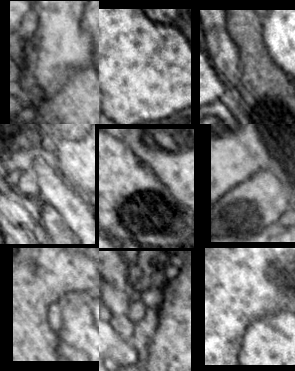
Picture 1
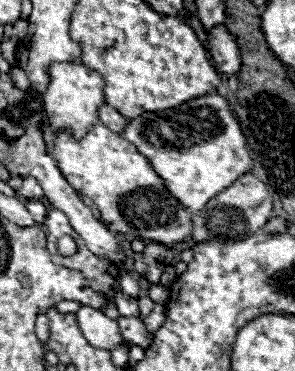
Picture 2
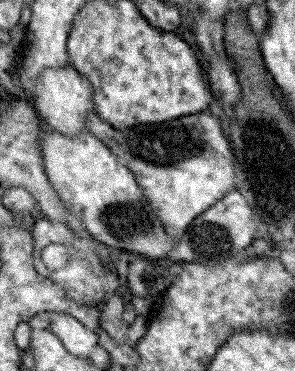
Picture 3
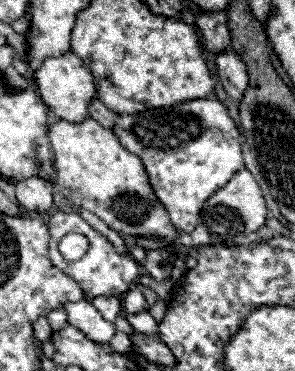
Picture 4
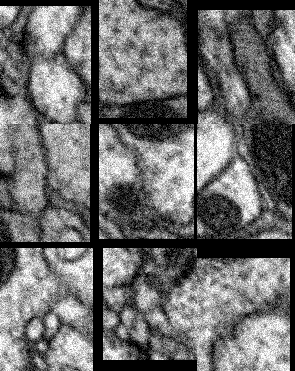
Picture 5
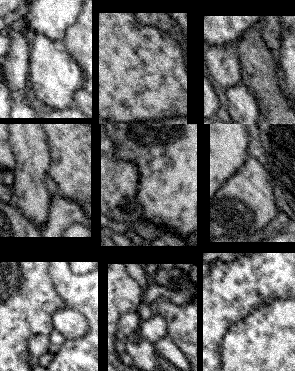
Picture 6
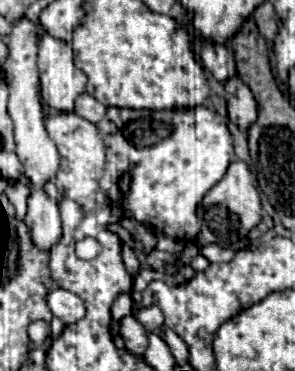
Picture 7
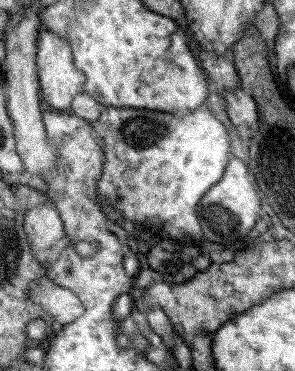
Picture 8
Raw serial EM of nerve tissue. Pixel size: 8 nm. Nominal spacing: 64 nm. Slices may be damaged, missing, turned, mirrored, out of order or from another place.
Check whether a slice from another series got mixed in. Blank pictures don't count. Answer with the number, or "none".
none

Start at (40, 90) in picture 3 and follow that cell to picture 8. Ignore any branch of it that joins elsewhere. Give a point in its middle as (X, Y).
(59, 80)

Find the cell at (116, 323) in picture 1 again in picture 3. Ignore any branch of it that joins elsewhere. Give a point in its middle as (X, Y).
(122, 353)

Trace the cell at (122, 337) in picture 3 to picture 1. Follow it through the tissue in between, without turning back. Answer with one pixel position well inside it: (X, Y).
(118, 301)

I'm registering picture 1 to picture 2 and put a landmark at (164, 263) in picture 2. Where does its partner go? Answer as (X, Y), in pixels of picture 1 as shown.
(158, 266)

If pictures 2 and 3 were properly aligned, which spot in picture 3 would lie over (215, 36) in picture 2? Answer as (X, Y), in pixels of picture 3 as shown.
(211, 54)

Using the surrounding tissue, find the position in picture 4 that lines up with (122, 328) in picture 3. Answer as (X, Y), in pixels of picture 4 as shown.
(141, 315)

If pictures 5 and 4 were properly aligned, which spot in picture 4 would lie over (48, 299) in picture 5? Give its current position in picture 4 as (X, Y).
(54, 299)

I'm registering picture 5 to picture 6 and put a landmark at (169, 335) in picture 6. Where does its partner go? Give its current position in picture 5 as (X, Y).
(164, 308)

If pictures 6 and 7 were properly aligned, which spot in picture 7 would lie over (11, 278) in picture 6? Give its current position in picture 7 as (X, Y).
(12, 264)

